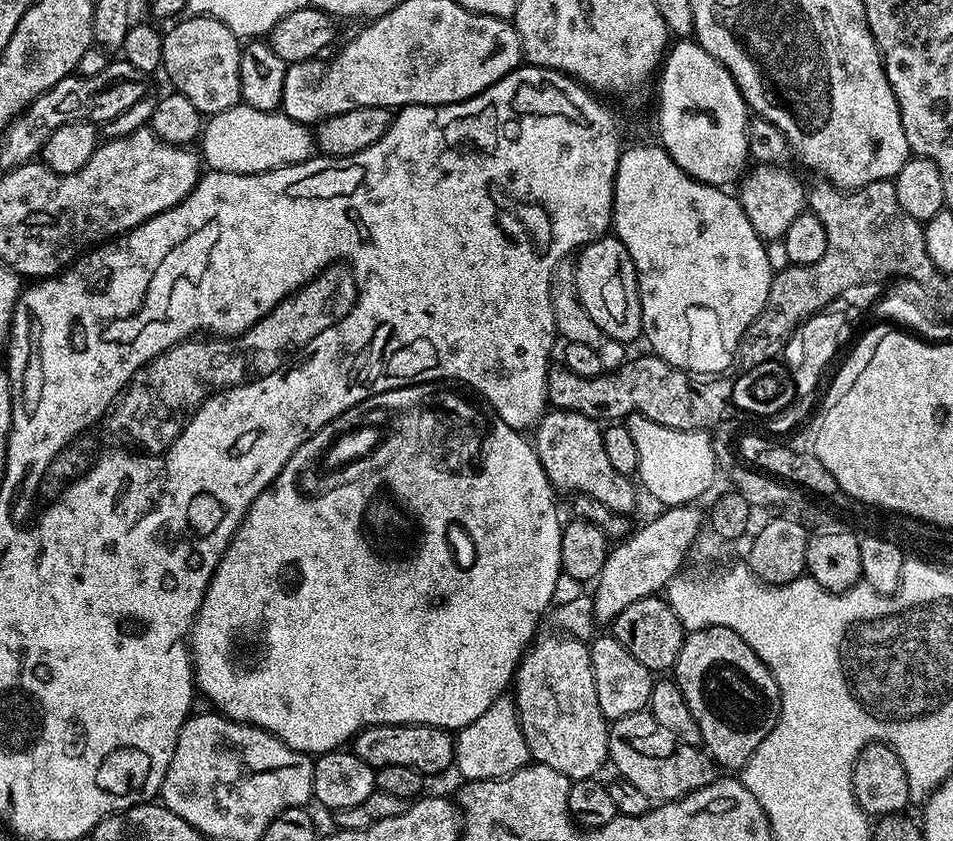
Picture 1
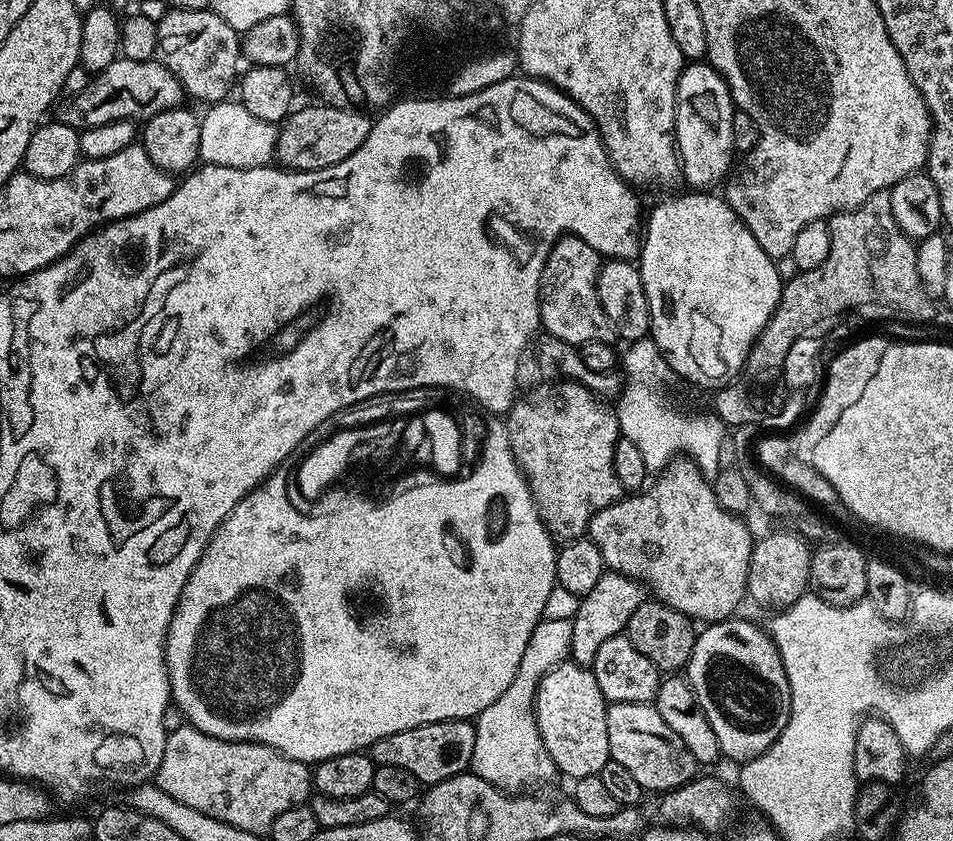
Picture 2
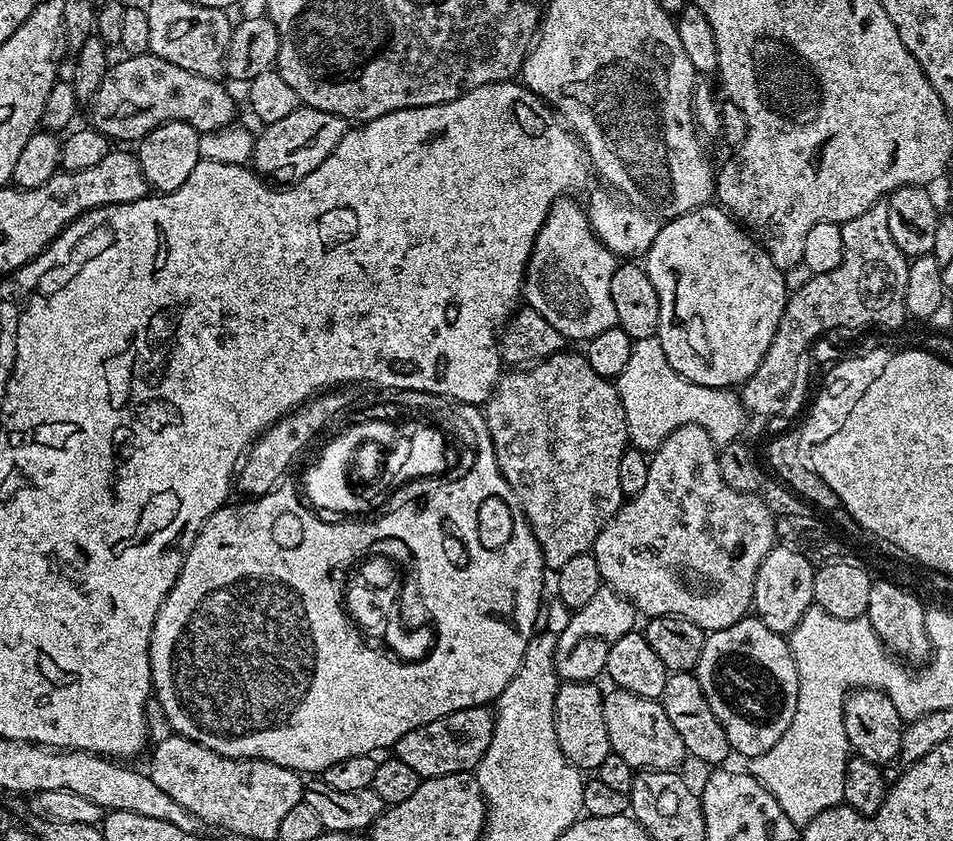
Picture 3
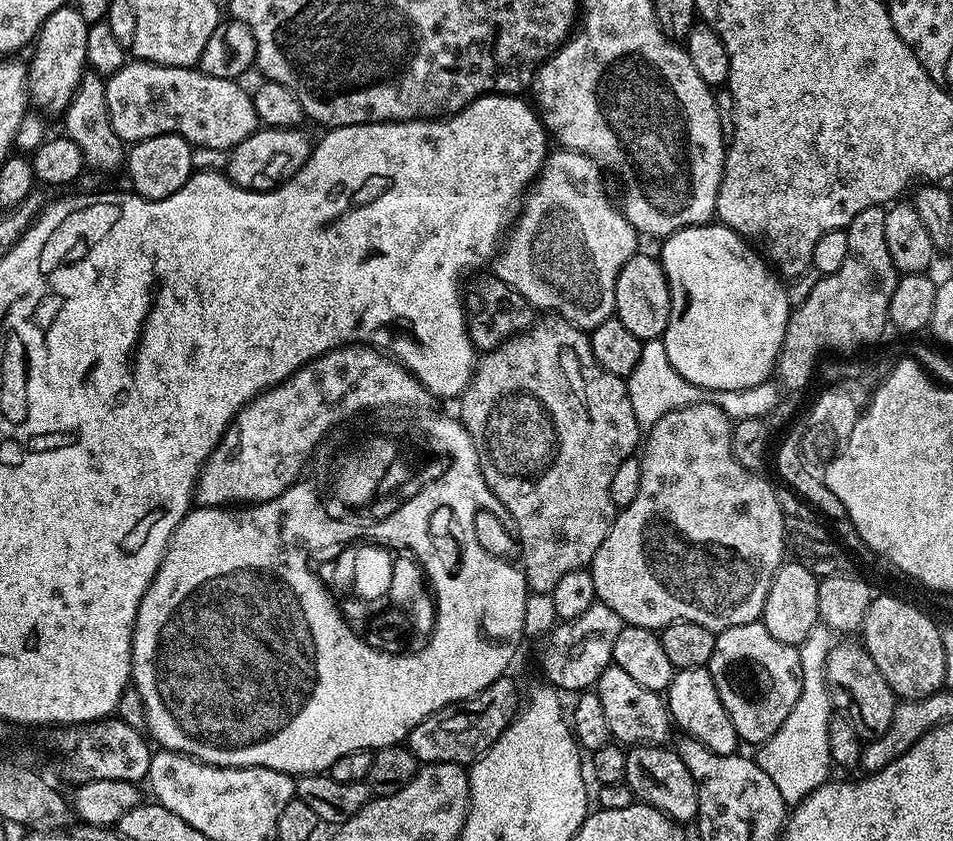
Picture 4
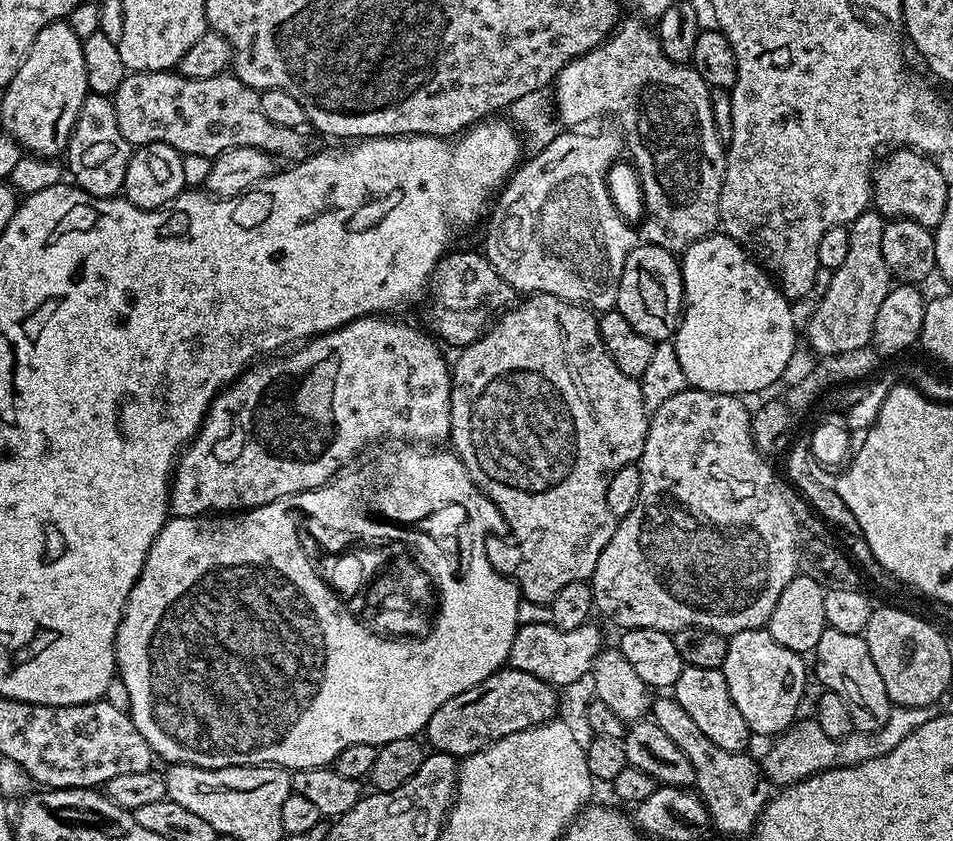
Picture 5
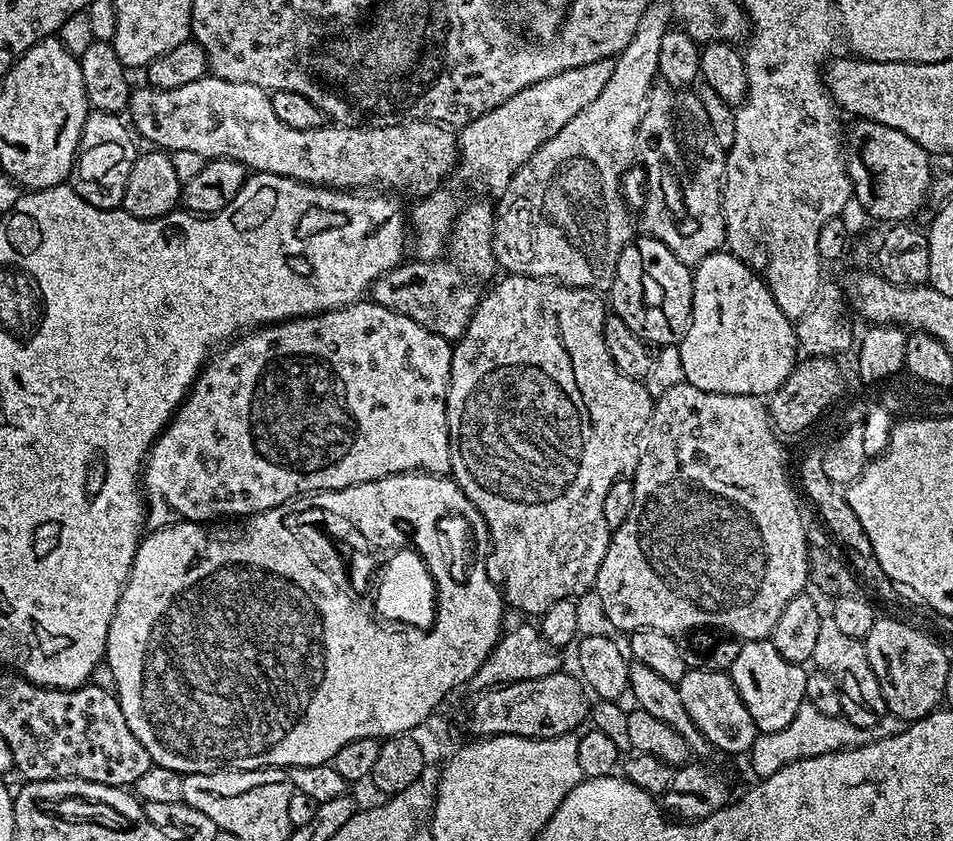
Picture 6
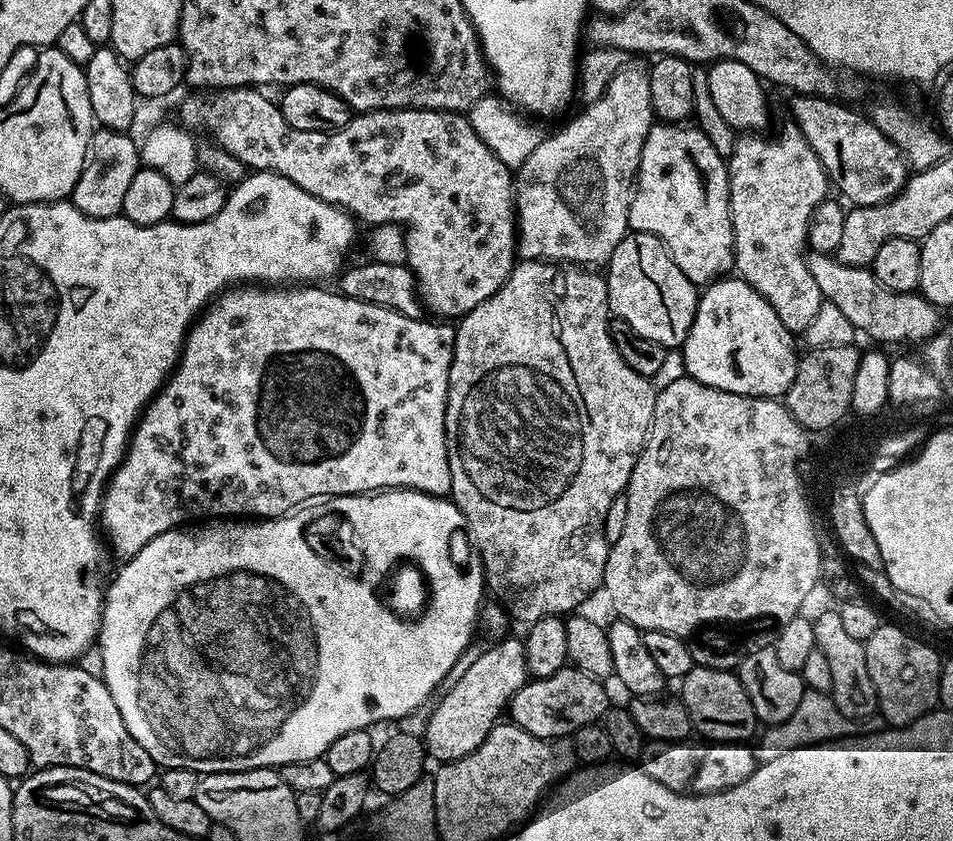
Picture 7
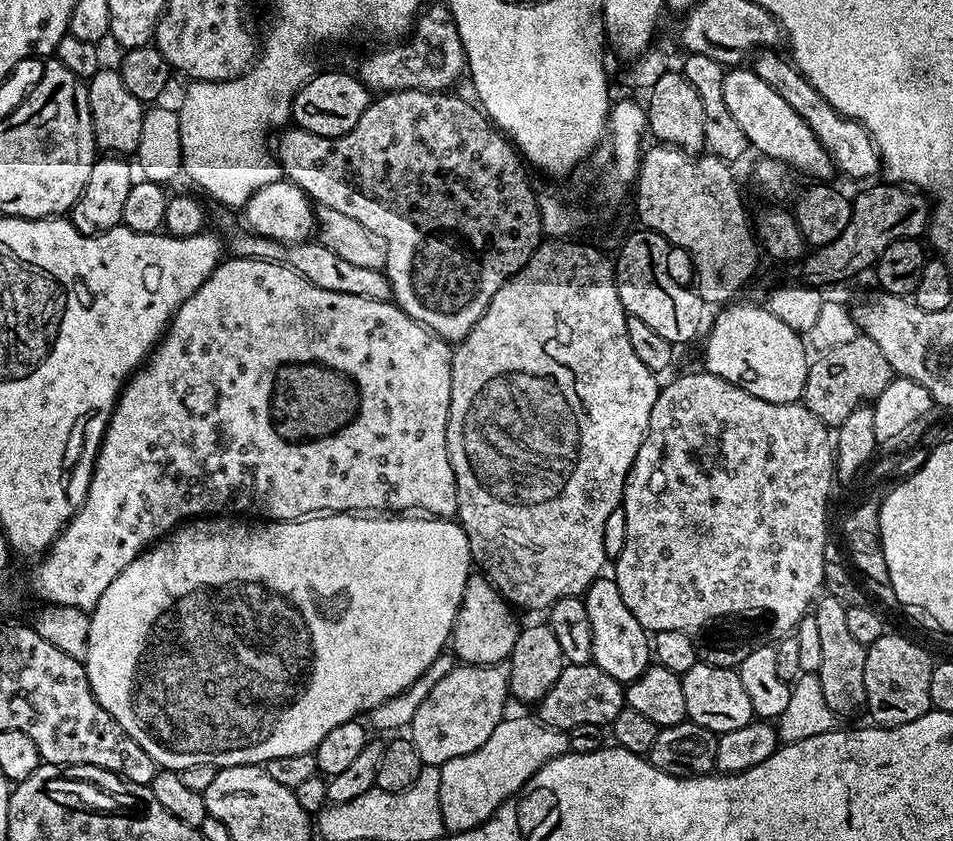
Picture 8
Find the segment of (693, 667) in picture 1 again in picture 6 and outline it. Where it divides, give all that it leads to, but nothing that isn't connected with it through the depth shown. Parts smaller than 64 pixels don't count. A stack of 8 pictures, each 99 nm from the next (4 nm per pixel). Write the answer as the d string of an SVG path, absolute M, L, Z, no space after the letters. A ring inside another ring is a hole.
M771 639L743 641L730 675L742 702L746 702L746 710L750 710L750 718L754 718L757 733L782 730L798 714L798 706L806 703L808 672L801 665L782 658Z

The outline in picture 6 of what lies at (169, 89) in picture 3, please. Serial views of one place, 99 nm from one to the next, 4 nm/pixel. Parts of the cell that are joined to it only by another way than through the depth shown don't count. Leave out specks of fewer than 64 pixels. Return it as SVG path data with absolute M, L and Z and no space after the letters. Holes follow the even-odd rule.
M211 74L198 78L198 82L178 86L175 90L133 87L126 116L135 135L141 141L149 140L152 143L149 145L157 149L167 150L169 153L194 150L208 160L236 160L253 173L278 174L291 180L299 180L302 184L314 184L322 188L391 190L396 194L409 192L412 198L423 198L445 183L458 164L457 133L451 127L435 124L433 120L407 120L394 126L373 128L325 126L314 130L294 130L294 126L278 122L274 115L272 97L265 89L250 86L246 82L226 82Z

